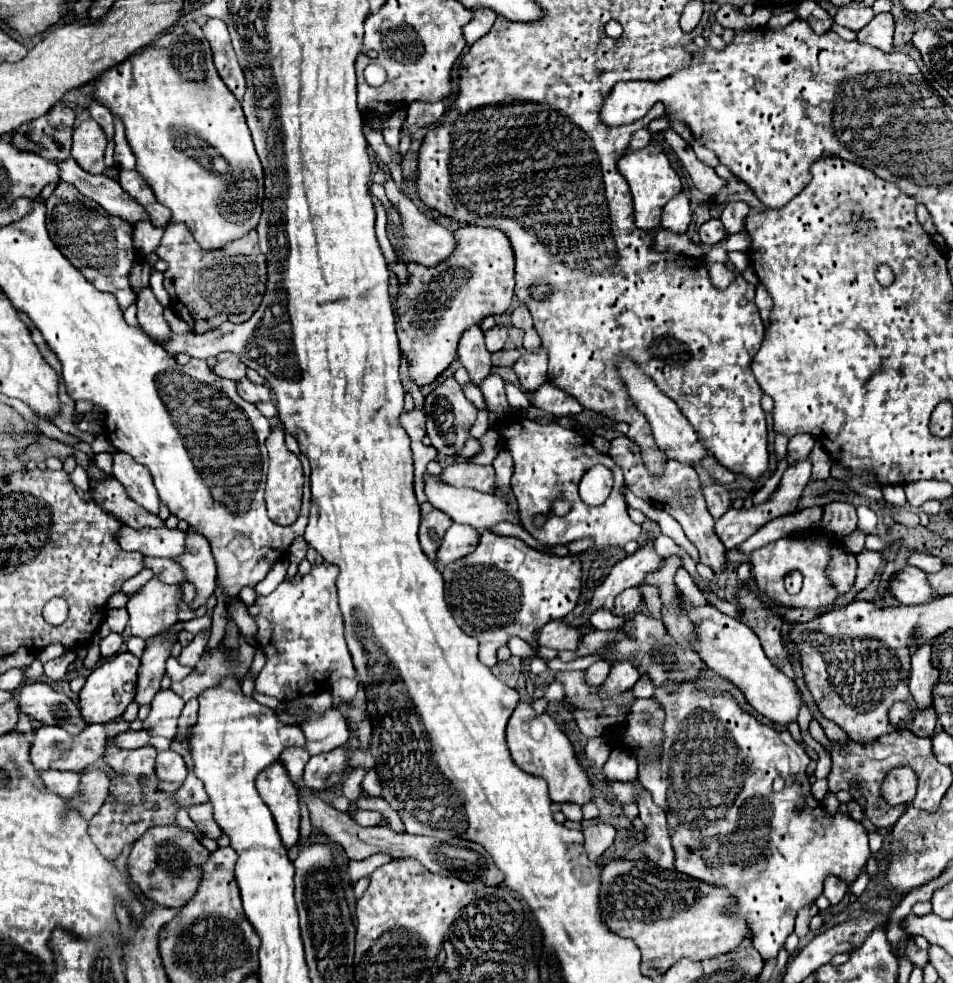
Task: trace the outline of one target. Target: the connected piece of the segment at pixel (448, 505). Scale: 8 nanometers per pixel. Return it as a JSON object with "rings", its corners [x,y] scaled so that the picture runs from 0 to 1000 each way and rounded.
{"rings":[[[445,481],[445,502],[447,502],[449,510],[458,518],[466,520],[474,530],[495,534],[502,540],[504,538],[514,538],[516,534],[520,534],[525,530],[546,532],[544,520],[535,514],[535,510],[531,510],[527,504],[520,504],[520,502],[504,502],[499,497],[481,497],[481,495],[474,495],[474,493],[462,489],[458,483],[451,483],[451,481]]]}

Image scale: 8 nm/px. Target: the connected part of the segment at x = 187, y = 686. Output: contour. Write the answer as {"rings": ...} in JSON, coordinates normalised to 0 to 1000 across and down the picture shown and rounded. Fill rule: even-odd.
{"rings":[[[252,648],[252,658],[250,658],[248,670],[239,670],[233,652],[227,660],[220,663],[215,662],[204,683],[191,693],[180,695],[180,701],[193,713],[197,713],[197,711],[208,710],[215,701],[229,697],[239,687],[254,691],[264,677],[267,662],[269,660],[264,656],[260,656],[256,648]]]}

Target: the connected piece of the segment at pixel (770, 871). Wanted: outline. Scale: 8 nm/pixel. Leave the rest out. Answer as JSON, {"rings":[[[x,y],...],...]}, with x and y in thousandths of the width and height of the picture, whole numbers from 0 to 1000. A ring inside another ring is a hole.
{"rings":[[[718,695],[707,705],[699,705],[699,699],[705,699],[705,697],[695,697],[684,707],[695,717],[695,721],[699,723],[699,731],[697,731],[697,738],[695,738],[695,744],[697,744],[695,766],[688,770],[688,774],[686,774],[686,770],[680,772],[680,778],[672,776],[672,797],[674,797],[676,803],[682,803],[686,817],[690,821],[695,821],[699,825],[699,829],[701,829],[701,847],[703,847],[705,864],[707,864],[707,872],[709,872],[709,876],[707,876],[709,886],[720,888],[720,890],[724,890],[728,894],[741,896],[743,900],[758,900],[758,902],[762,902],[766,906],[766,910],[768,910],[768,921],[772,925],[772,931],[779,933],[783,937],[785,945],[787,945],[789,961],[795,965],[795,969],[800,969],[802,976],[812,976],[816,972],[816,967],[823,963],[825,953],[833,947],[833,933],[835,933],[835,929],[842,923],[852,921],[863,910],[865,896],[871,890],[875,890],[875,892],[879,892],[879,894],[884,894],[886,898],[892,900],[909,884],[911,874],[917,872],[913,862],[911,862],[911,847],[905,841],[905,837],[898,837],[890,829],[873,831],[873,829],[865,829],[865,825],[863,825],[863,833],[856,833],[860,823],[865,823],[865,821],[850,807],[850,795],[848,795],[848,788],[846,788],[846,780],[850,776],[850,770],[831,752],[831,748],[825,742],[814,744],[812,740],[795,736],[791,729],[781,725],[772,717],[772,713],[768,709],[764,709],[764,707],[756,707],[756,705],[745,707],[741,703],[730,703],[732,695]],[[816,790],[823,792],[823,801],[818,805],[812,805],[812,795]]]}

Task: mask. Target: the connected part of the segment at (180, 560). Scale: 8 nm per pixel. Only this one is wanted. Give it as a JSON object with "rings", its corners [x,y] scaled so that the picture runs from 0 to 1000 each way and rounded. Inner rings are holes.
{"rings":[[[197,540],[195,561],[183,571],[191,577],[195,591],[206,597],[206,609],[201,611],[201,620],[214,617],[227,599],[227,575],[218,550],[212,544]]]}

